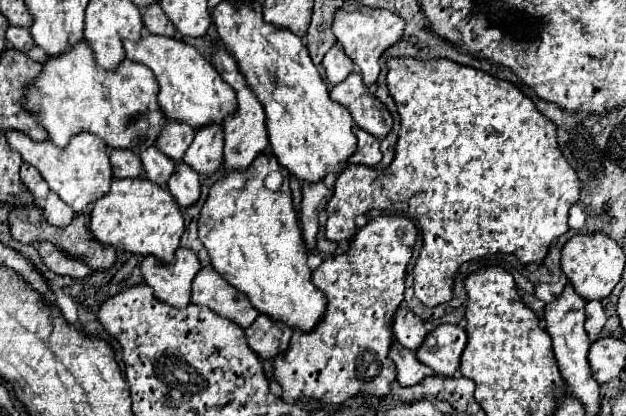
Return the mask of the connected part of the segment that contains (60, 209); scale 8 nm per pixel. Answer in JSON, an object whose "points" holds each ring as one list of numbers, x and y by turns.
{"points":[[51,191,43,205,43,217,55,227,65,227,73,219,73,209,69,209,69,205,65,201,61,201,61,197,57,197,57,193]]}

